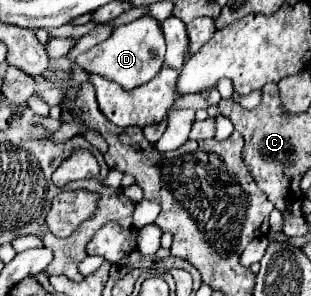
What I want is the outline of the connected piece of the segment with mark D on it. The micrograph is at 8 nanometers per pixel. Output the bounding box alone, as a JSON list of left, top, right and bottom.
[76,16,164,90]

